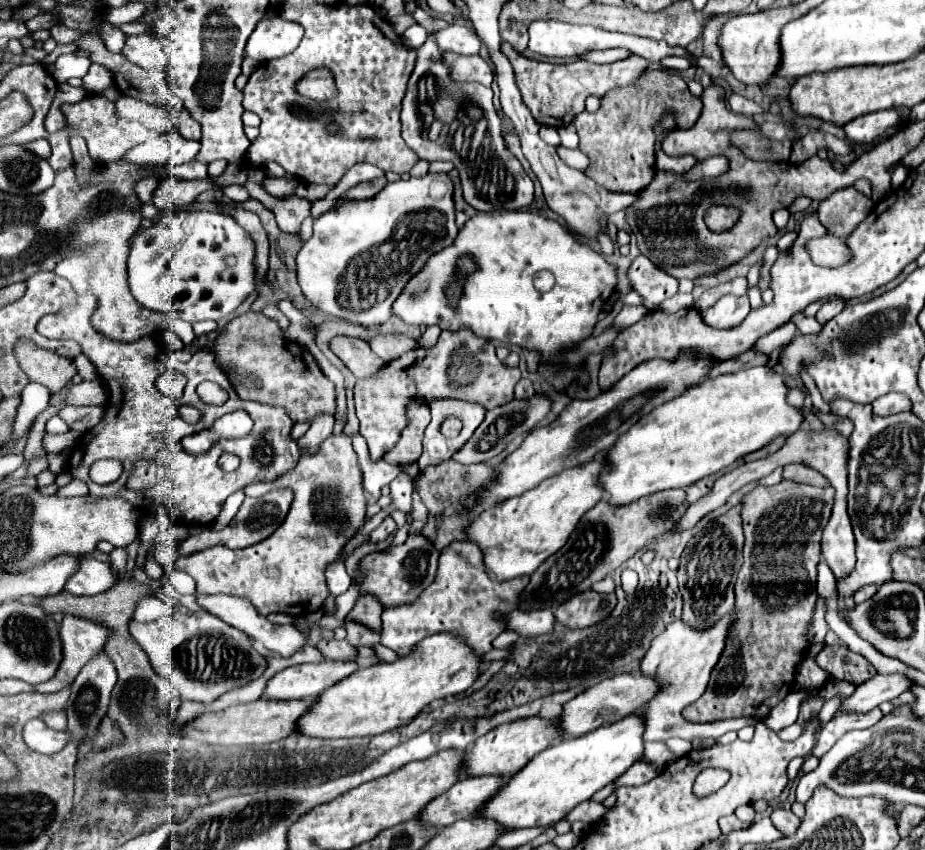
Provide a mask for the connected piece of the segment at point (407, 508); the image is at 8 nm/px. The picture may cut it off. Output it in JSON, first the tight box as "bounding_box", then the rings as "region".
{"bounding_box":[387,474,411,512],"region":[[[399,474],[393,482],[391,482],[391,506],[387,508],[389,512],[393,510],[403,510],[403,512],[411,512],[411,478],[407,474]]]}

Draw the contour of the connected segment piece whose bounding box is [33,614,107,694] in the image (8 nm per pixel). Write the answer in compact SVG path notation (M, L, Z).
M67 614L59 626L59 632L63 642L63 662L51 680L33 686L43 694L53 694L73 684L81 668L103 652L107 644L107 628L87 618Z

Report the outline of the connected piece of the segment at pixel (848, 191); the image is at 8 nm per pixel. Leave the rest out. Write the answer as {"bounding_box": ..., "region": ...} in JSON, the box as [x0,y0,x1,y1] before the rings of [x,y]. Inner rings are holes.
{"bounding_box":[805,186,875,268],"region":[[[853,186],[843,188],[843,190],[837,190],[837,192],[833,192],[833,196],[825,198],[823,202],[819,202],[817,218],[819,218],[819,222],[825,226],[827,236],[807,242],[805,250],[807,250],[807,254],[811,256],[811,260],[813,260],[815,264],[819,264],[819,266],[825,266],[825,268],[839,268],[839,266],[847,264],[849,258],[851,258],[851,252],[849,252],[849,248],[847,248],[845,242],[847,242],[849,234],[853,232],[853,228],[857,228],[857,224],[859,224],[861,220],[865,220],[865,216],[871,212],[873,206],[875,206],[875,204],[873,204],[869,198],[865,198],[861,192],[857,192]]]}

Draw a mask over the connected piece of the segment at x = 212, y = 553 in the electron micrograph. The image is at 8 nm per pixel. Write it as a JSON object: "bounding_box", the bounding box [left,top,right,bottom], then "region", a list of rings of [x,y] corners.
{"bounding_box":[177,432,367,618],"region":[[[345,432],[329,436],[315,454],[305,454],[295,470],[277,480],[254,482],[244,488],[246,497],[262,496],[278,487],[293,488],[295,500],[289,516],[273,536],[245,550],[231,550],[219,544],[179,558],[177,568],[195,578],[197,592],[249,596],[265,616],[271,612],[289,612],[293,618],[313,614],[329,596],[325,568],[335,560],[345,562],[351,556],[351,552],[345,552],[345,546],[357,536],[365,522],[367,498],[361,482],[363,474],[351,438]]]}

